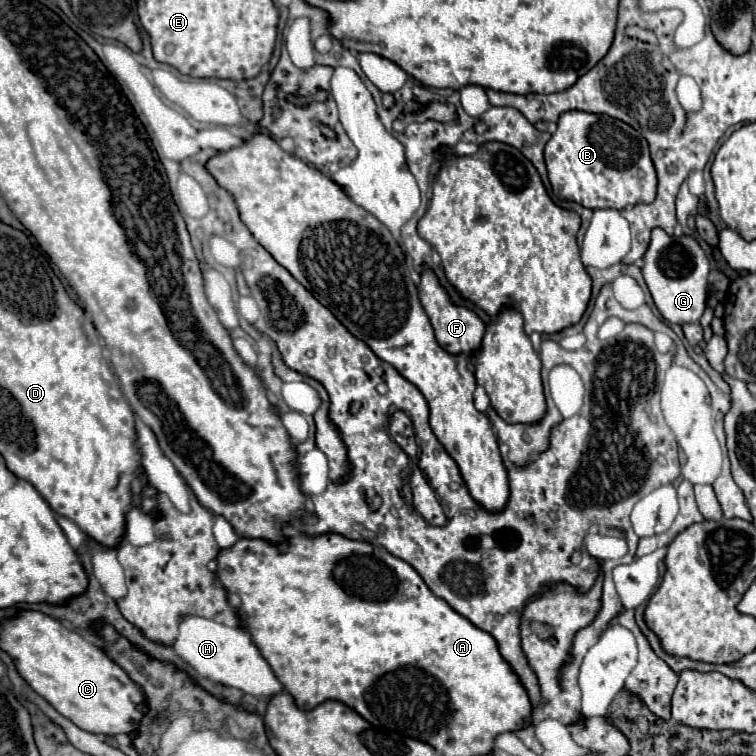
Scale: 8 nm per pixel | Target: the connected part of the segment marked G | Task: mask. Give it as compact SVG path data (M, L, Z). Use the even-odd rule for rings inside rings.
M660 228L652 230L652 242L648 246L648 252L644 254L642 276L664 320L680 326L700 320L700 316L706 310L708 272L710 272L710 262L692 236L674 238Z

